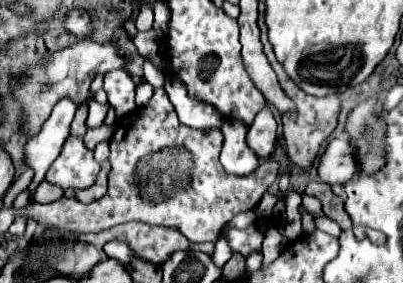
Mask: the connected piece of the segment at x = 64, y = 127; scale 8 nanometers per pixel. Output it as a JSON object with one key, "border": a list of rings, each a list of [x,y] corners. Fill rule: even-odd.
{"border":[[[64,97],[56,103],[56,107],[52,109],[52,115],[46,119],[40,133],[34,135],[34,139],[30,139],[30,143],[24,147],[28,165],[34,169],[34,181],[28,187],[32,193],[38,187],[38,183],[44,179],[46,171],[50,169],[50,165],[54,163],[54,159],[60,155],[62,145],[66,143],[66,137],[70,133],[70,123],[74,119],[78,105]]]}

